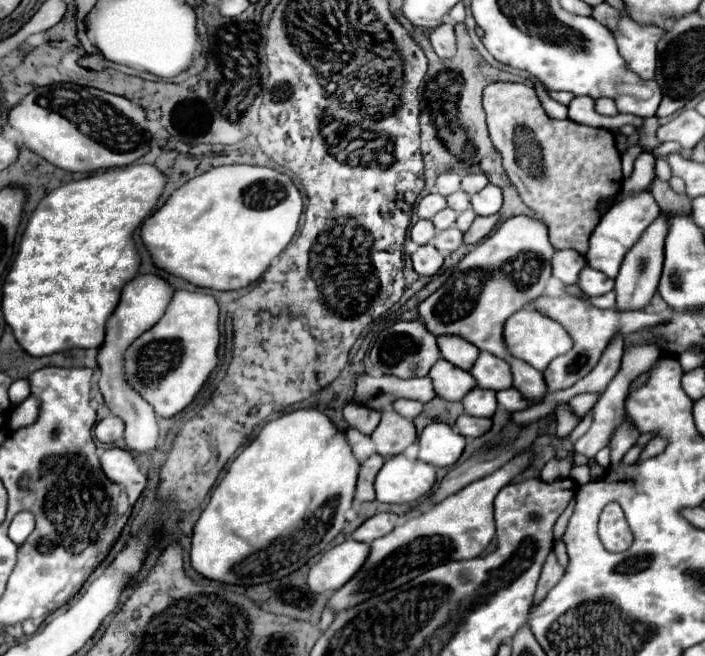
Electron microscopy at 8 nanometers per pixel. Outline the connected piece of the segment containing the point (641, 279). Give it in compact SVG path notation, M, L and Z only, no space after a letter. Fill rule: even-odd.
M659 212L659 216L649 224L649 228L637 240L637 244L627 252L621 264L619 276L615 278L617 310L643 310L653 298L663 270L663 246L669 232L669 218L671 218L671 212Z

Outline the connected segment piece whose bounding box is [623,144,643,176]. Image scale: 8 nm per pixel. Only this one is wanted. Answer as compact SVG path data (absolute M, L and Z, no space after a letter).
M633 144L625 154L623 154L623 176L629 176L633 172L633 162L635 158L643 152L641 144Z

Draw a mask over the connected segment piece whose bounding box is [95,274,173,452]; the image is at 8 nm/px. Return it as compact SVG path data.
M153 274L135 276L129 284L123 286L121 300L119 300L117 308L113 310L111 318L107 320L105 340L103 340L103 344L101 344L99 352L97 352L97 364L99 364L99 370L101 370L101 378L99 378L101 394L105 398L107 408L115 416L107 416L107 418L103 418L95 426L95 438L101 440L101 442L105 442L105 444L113 444L113 442L121 440L123 438L123 432L125 432L125 442L127 442L127 446L131 450L149 452L159 442L157 414L153 410L153 406L135 388L131 388L131 384L127 382L127 374L125 374L125 350L143 332L147 332L153 324L157 324L157 320L163 316L169 300L171 300L171 294L173 294L173 288L165 280L161 280L159 276L153 276Z

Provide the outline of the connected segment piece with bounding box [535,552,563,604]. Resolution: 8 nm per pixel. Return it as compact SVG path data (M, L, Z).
M551 552L549 558L547 558L547 562L545 562L545 566L543 566L543 572L541 572L539 584L537 584L535 604L539 604L539 602L545 598L545 594L547 594L547 592L549 592L549 590L551 590L551 588L561 580L561 576L563 576L563 568L559 566L555 554Z

